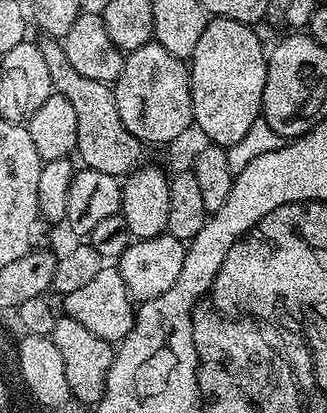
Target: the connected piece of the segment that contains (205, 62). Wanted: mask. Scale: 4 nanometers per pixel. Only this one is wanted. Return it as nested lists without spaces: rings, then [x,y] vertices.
[[[210,17],[188,63],[193,120],[212,145],[228,148],[239,144],[251,124],[261,117],[267,50],[261,47],[261,38],[253,30],[256,29],[248,22]]]

